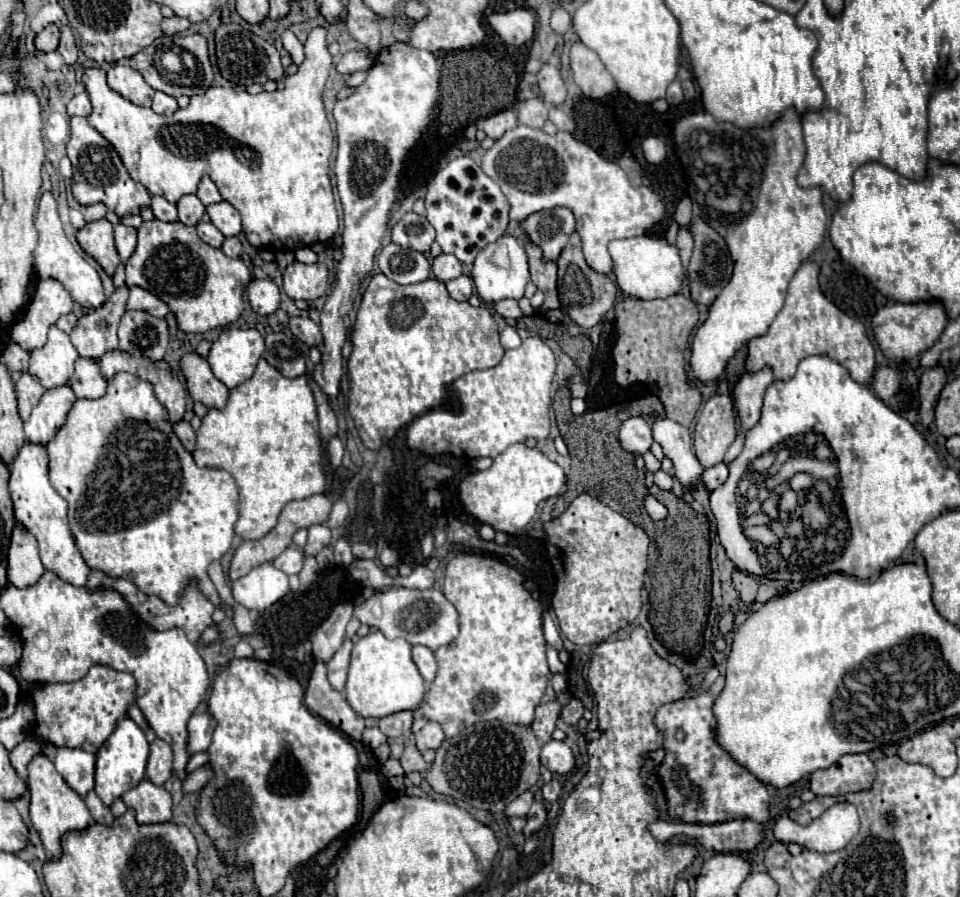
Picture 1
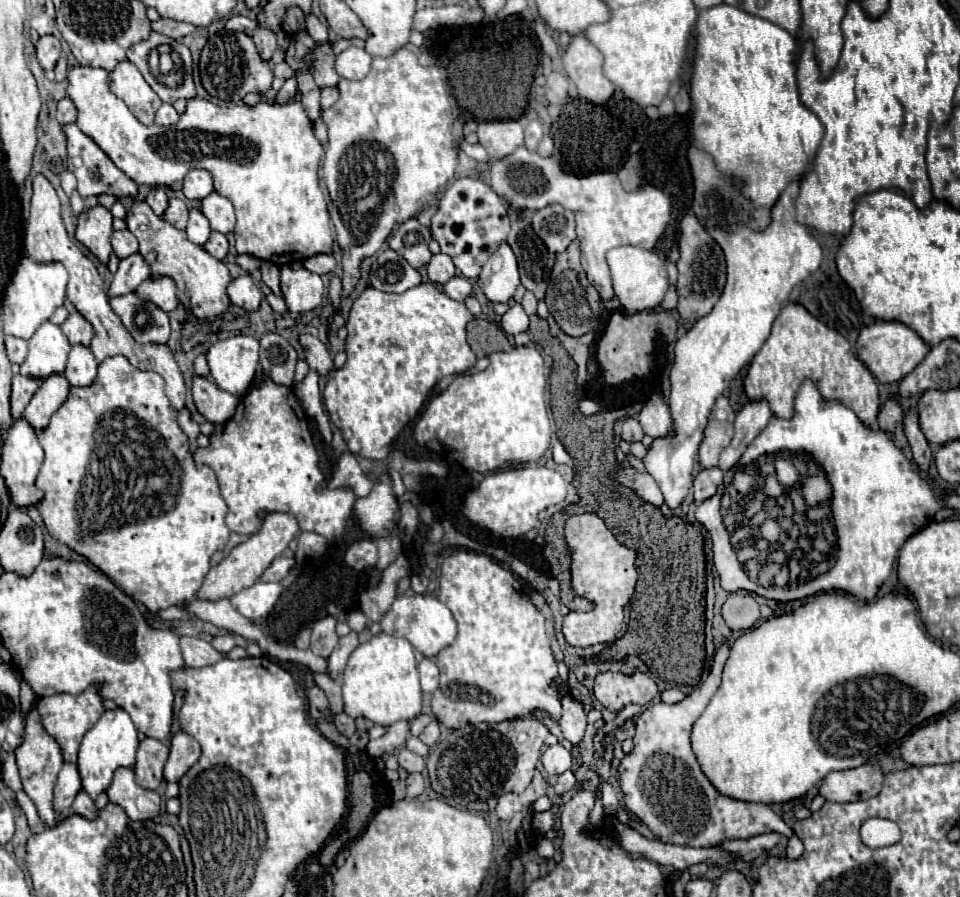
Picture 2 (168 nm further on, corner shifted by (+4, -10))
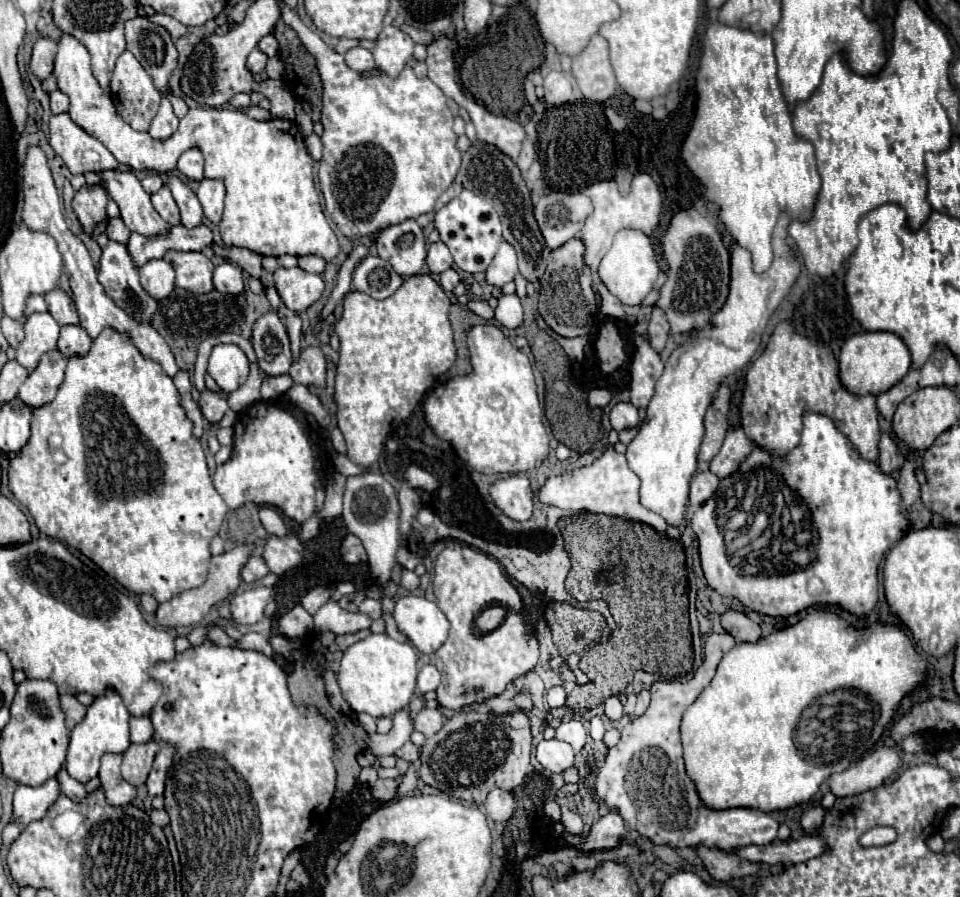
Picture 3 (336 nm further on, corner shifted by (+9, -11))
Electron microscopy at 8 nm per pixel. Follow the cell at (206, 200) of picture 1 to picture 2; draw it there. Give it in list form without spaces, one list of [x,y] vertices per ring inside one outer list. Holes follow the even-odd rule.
[[[191,169],[183,179],[183,193],[187,199],[203,199],[213,191],[211,173],[205,169]]]

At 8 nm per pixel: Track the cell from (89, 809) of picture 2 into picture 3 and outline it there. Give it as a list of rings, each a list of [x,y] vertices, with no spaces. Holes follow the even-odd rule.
[[[60,770],[56,778],[58,778],[60,786],[62,786],[62,794],[66,794],[72,802],[80,802],[80,800],[84,800],[84,796],[88,796],[86,788],[78,780],[70,778],[66,770]]]

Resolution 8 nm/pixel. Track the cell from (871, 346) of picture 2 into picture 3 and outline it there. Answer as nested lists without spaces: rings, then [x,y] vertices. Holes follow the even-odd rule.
[[[862,332],[850,336],[840,350],[840,380],[854,394],[880,394],[900,382],[912,366],[912,356],[904,340],[894,332]]]

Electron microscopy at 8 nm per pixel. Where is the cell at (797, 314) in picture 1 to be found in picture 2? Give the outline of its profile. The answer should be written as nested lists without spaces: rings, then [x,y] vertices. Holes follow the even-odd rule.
[[[789,303],[775,319],[769,339],[749,365],[745,393],[749,401],[765,399],[775,417],[791,419],[795,395],[805,379],[811,379],[817,385],[823,399],[839,401],[849,407],[867,427],[875,423],[881,401],[877,381],[871,371],[851,355],[851,345],[843,335],[809,315],[805,307]]]

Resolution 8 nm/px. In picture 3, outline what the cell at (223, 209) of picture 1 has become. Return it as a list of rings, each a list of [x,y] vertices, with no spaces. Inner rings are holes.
[[[204,178],[200,182],[200,188],[196,192],[202,208],[204,208],[204,216],[218,224],[224,212],[224,184],[220,180],[208,180]]]

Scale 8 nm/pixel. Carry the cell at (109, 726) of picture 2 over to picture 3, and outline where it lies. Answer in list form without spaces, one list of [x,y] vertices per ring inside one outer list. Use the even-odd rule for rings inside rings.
[[[108,690],[104,696],[96,698],[94,704],[88,708],[86,718],[70,734],[70,748],[68,748],[68,756],[66,756],[68,774],[72,778],[76,778],[80,784],[86,784],[88,780],[98,776],[100,758],[104,756],[104,752],[124,754],[130,746],[128,720],[130,720],[130,714],[124,706],[122,698],[116,692]]]

